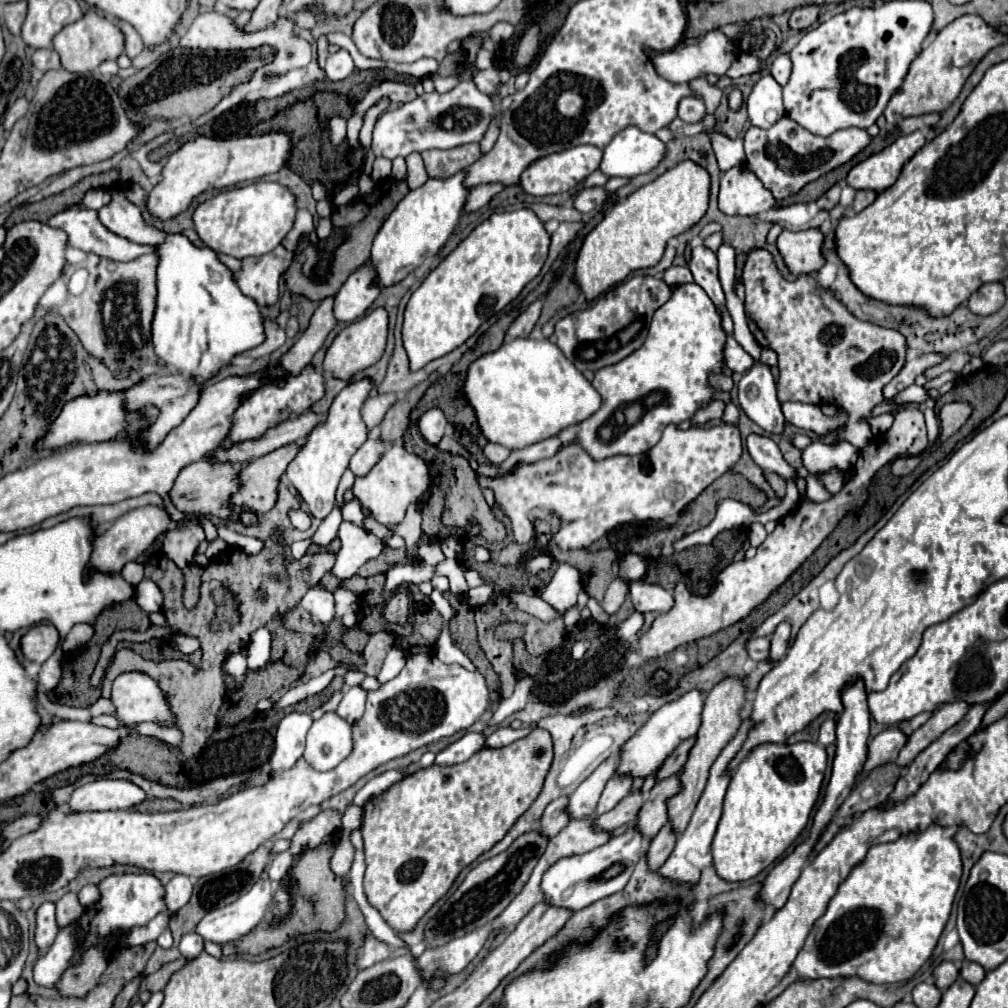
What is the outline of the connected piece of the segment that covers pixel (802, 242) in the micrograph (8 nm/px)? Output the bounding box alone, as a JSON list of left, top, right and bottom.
[778,228,824,274]

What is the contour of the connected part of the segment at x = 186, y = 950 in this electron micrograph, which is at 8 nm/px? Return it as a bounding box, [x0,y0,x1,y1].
[178,932,204,960]

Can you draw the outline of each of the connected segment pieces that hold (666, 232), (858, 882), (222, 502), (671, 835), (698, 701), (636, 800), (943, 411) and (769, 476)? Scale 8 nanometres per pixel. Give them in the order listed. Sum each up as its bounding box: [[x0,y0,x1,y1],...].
[[572,160,708,300],[794,824,962,984],[170,458,240,518],[648,822,678,870],[616,688,704,778],[596,790,642,830],[938,402,972,442],[764,472,786,498]]

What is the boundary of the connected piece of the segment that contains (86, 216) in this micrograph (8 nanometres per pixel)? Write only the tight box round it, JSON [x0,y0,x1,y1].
[50,204,156,260]

